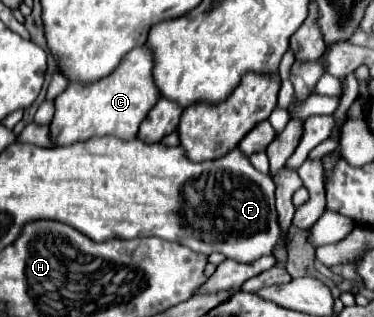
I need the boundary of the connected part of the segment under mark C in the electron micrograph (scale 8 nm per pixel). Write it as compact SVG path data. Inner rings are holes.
M143 45L133 49L109 77L103 77L89 85L69 83L69 87L55 99L55 115L51 121L51 137L55 139L55 143L71 145L77 141L89 141L95 135L113 135L123 141L137 137L141 121L161 97L151 75L155 65L151 61L151 49Z

